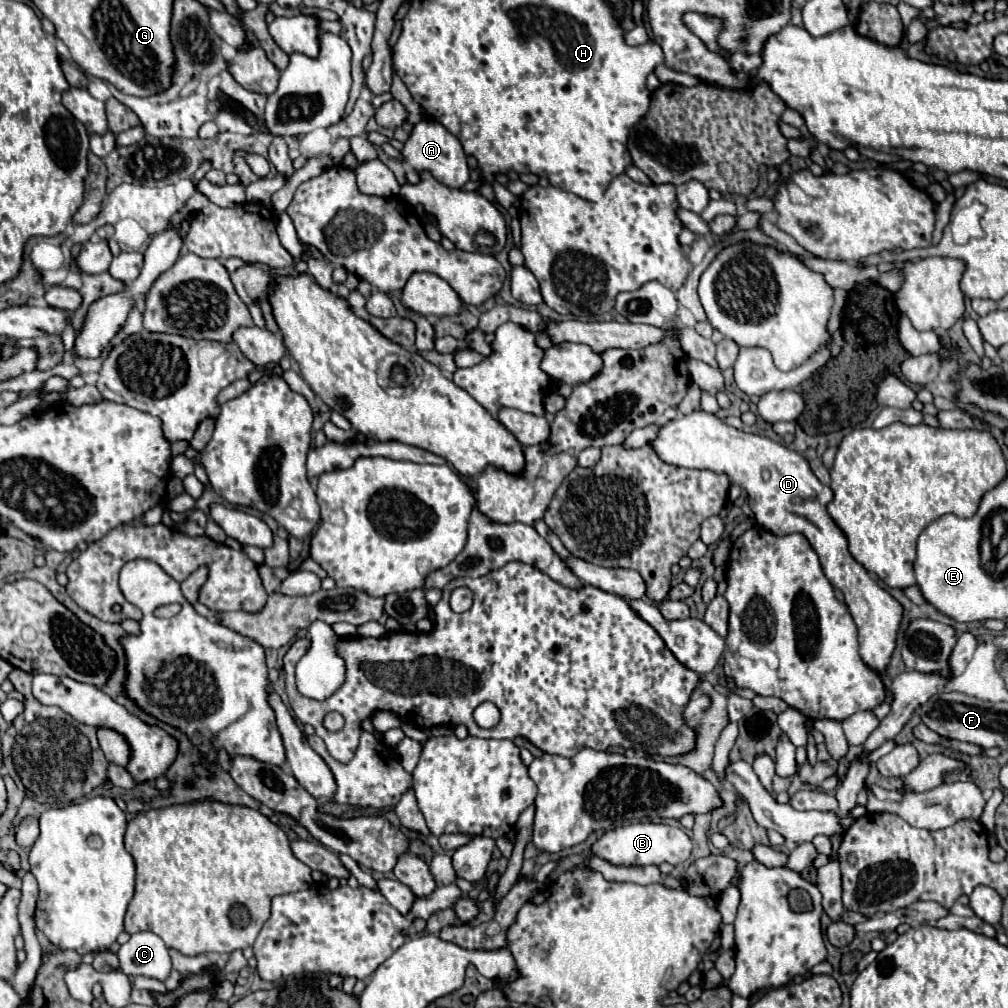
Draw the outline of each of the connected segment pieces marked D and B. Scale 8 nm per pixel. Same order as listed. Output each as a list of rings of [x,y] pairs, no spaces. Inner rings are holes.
[[[694,411],[686,417],[668,421],[662,425],[658,439],[652,441],[652,447],[666,463],[728,475],[732,483],[746,489],[750,497],[748,505],[760,527],[774,535],[802,533],[818,553],[828,581],[844,593],[844,601],[858,625],[860,657],[872,671],[882,677],[886,675],[902,621],[902,605],[850,555],[844,533],[826,511],[826,505],[832,501],[832,489],[816,479],[802,455],[770,437],[738,431],[706,411]]]
[[[630,823],[606,831],[592,845],[592,853],[614,865],[660,865],[668,861],[670,865],[680,865],[690,857],[692,841],[680,827],[668,827],[662,823]]]

